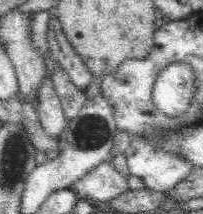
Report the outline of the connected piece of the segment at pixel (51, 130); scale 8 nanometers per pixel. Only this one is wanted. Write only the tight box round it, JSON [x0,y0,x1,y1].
[38,78,67,141]

